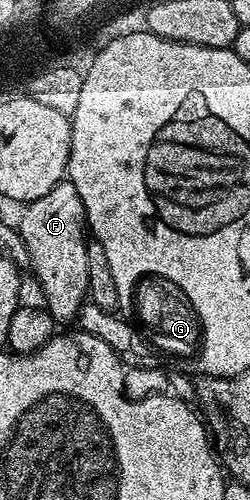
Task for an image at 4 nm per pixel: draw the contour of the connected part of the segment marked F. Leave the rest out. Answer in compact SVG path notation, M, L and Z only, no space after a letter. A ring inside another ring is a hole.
M68 181L58 183L44 197L25 204L16 230L28 249L29 268L34 269L38 287L42 290L44 306L56 321L74 319L88 296L88 228L84 201L76 193L76 185Z

